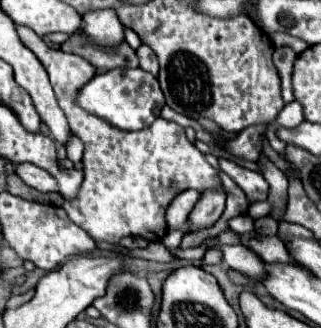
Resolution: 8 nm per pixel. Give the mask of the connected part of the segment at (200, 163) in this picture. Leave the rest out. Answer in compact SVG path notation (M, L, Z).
M17 27L17 33L47 69L59 107L63 109L71 131L85 143L83 185L79 193L73 199L65 199L61 207L69 219L85 229L95 241L115 245L121 237L129 235L143 237L147 241L161 241L167 233L165 209L175 195L191 187L203 191L221 185L217 171L207 163L203 153L187 141L181 125L159 117L147 129L123 131L81 109L73 101L73 89L81 89L89 83L95 75L95 67L75 53L49 47L43 37L35 35L27 27Z

